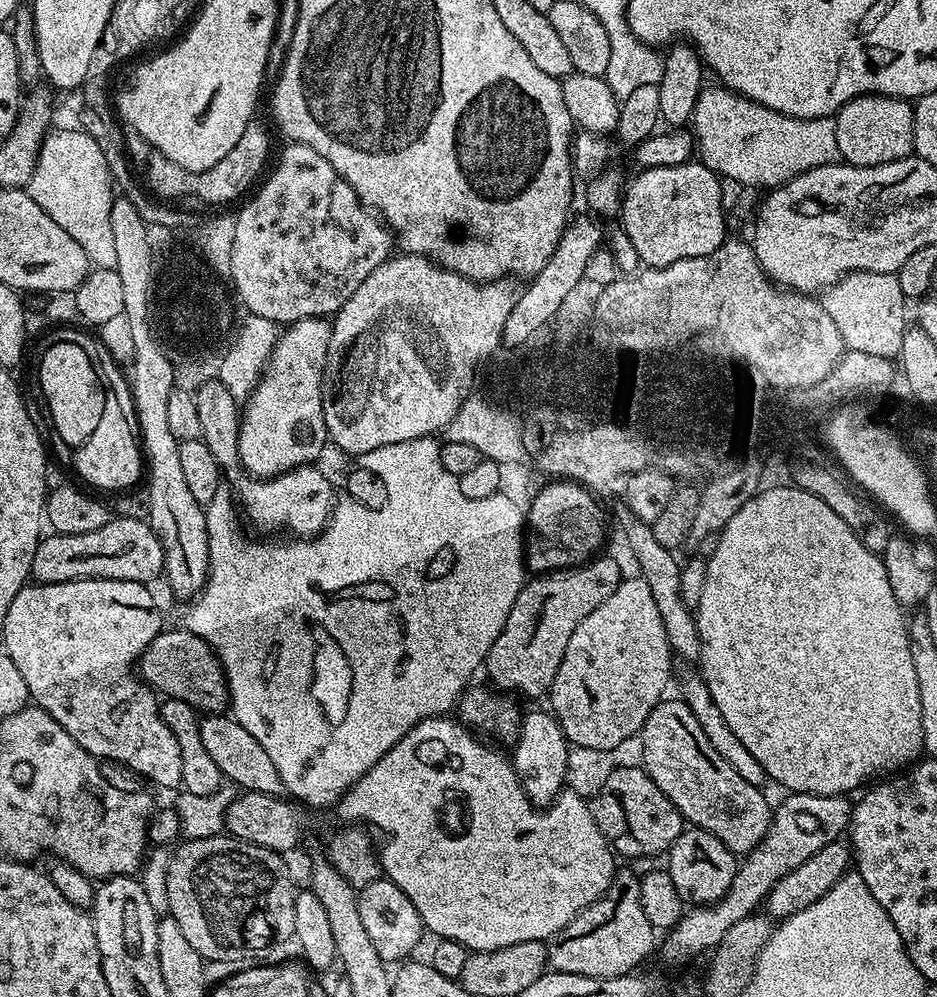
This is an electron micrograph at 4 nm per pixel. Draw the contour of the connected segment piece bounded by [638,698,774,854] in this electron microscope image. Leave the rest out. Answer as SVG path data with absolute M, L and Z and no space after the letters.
M665 698L650 710L638 741L644 747L642 767L649 778L674 802L691 827L701 828L737 854L753 852L772 824L773 805L761 789L750 785L710 746L698 719L680 698Z

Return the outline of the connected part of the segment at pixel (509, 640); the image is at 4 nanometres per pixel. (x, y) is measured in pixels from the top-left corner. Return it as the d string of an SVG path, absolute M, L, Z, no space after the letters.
M597 555L587 564L575 568L562 568L559 572L546 572L536 574L525 583L524 589L514 598L514 606L510 606L510 618L506 618L506 626L494 638L494 646L490 646L488 656L483 662L483 667L488 668L488 676L497 689L509 694L521 692L524 696L540 696L549 691L558 674L558 666L562 666L562 658L566 654L566 646L570 646L570 634L578 630L582 618L586 614L594 614L614 590L618 590L622 573L620 564L612 556Z

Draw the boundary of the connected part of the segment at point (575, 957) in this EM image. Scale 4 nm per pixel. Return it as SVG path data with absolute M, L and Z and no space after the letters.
M621 867L604 896L580 911L562 930L558 930L548 945L548 968L553 972L582 974L590 978L609 980L637 971L652 952L654 929L646 920L640 905L639 875Z

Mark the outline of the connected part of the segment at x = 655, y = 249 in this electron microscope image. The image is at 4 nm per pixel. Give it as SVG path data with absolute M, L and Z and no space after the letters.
M699 162L645 168L637 173L632 181L630 179L627 181L623 189L623 204L620 205L618 220L634 244L641 265L661 268L679 260L698 258L718 250L718 246L726 239L726 233L724 233L726 213L719 193L721 177Z

